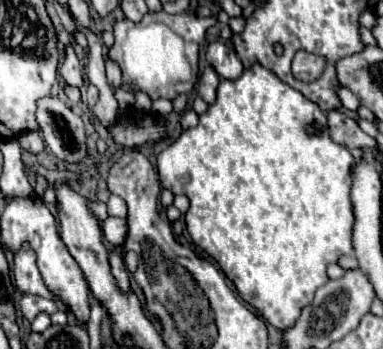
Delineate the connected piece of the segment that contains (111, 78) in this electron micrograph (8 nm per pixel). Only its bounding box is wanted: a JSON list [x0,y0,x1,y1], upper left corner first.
[106,60,122,90]

